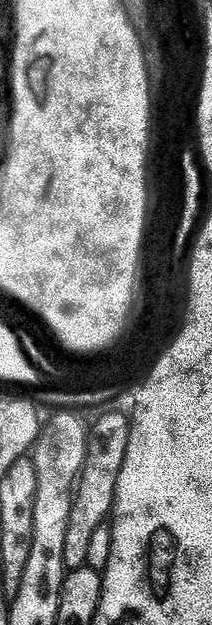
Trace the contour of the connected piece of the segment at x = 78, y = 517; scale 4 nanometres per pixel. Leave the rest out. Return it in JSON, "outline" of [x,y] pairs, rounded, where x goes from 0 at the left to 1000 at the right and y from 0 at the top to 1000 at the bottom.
{"outline":[[[514,699],[533,712],[505,712],[524,725],[467,725],[458,712],[439,725],[410,725],[392,755],[354,781],[344,814],[325,821],[325,846],[307,846],[307,885],[297,906],[316,914],[358,914],[410,906],[420,870],[439,853],[481,837],[509,835],[514,822],[542,816],[542,790],[552,789],[552,763],[571,763],[571,744],[590,744],[590,699]]]}

